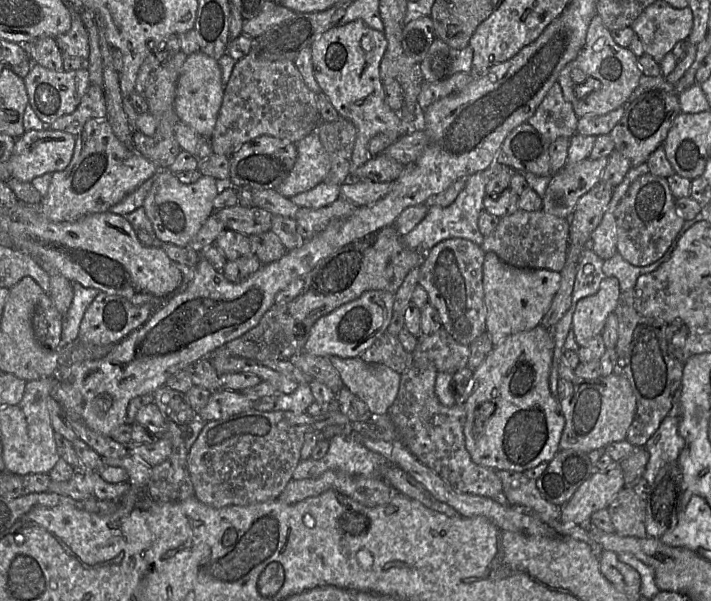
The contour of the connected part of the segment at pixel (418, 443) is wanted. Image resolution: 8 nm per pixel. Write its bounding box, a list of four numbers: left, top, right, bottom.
[360,331,502,499]

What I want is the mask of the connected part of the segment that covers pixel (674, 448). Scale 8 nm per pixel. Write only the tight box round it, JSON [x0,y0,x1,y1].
[642,415,684,486]

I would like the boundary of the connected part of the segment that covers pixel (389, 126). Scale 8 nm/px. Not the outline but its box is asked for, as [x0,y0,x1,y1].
[311,20,402,176]

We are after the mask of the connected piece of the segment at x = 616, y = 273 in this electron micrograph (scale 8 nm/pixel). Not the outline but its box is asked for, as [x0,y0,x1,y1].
[602,237,681,292]

